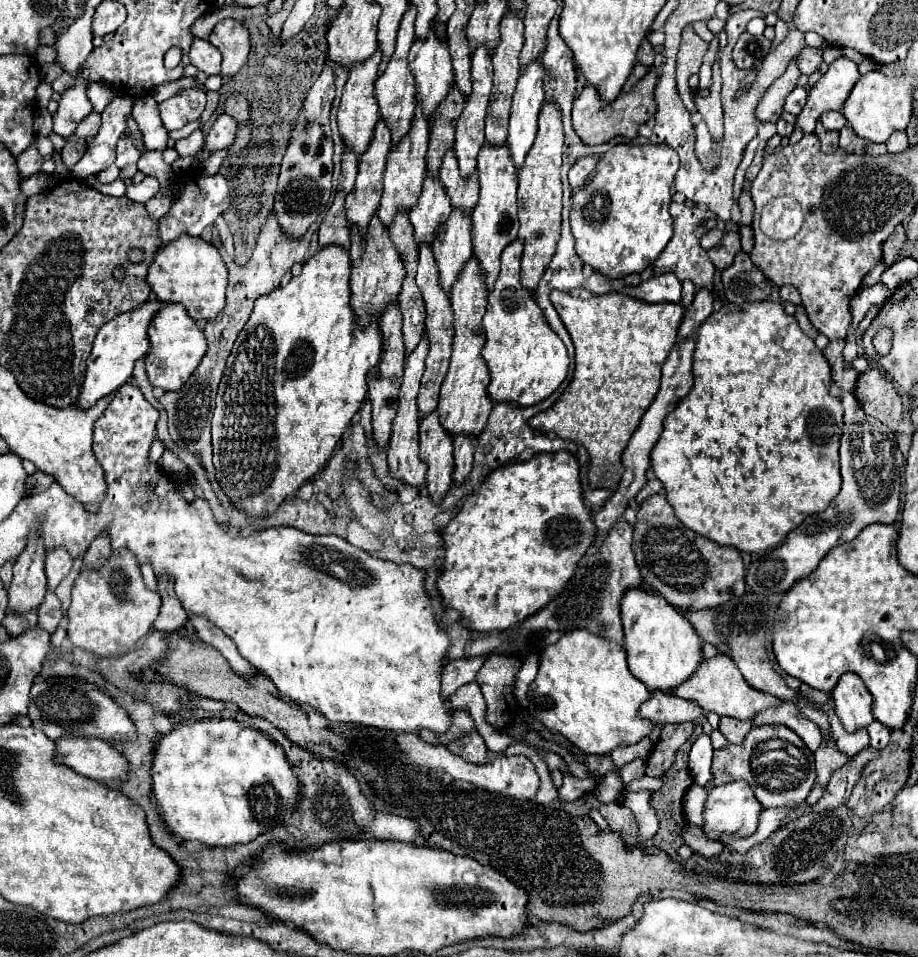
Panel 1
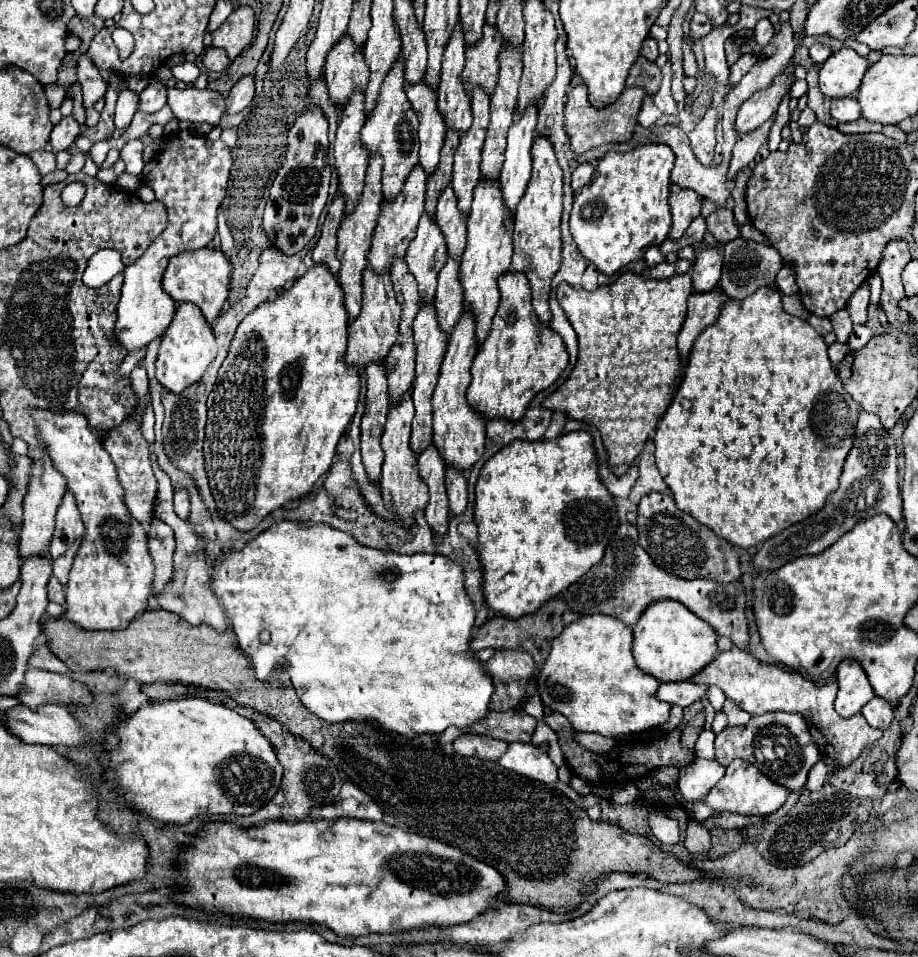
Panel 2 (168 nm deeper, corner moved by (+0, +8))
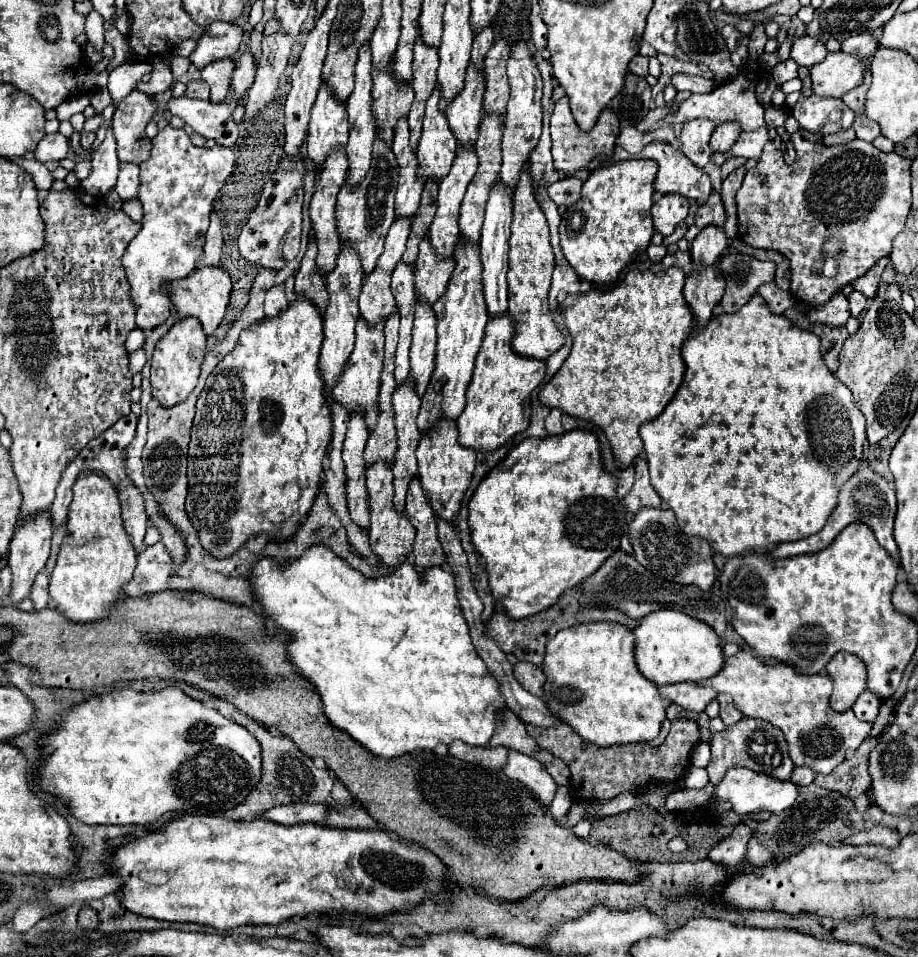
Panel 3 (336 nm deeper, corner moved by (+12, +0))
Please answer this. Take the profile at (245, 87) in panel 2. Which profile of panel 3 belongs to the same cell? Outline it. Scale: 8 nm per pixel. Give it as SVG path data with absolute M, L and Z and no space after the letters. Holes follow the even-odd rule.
M249 51L243 53L235 61L235 69L233 69L233 77L231 77L231 93L241 97L249 91L249 87L253 85L253 77L255 77L255 65L257 63Z

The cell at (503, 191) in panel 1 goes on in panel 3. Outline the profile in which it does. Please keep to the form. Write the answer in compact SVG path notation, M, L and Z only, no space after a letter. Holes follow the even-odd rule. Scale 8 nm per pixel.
M457 237L453 259L457 261L457 267L449 279L449 285L443 293L443 297L437 299L433 305L437 315L437 357L435 357L435 373L431 377L431 383L425 391L421 411L417 417L419 431L427 429L439 413L447 413L447 417L457 419L465 405L465 391L473 375L473 363L481 347L483 329L489 321L487 303L483 295L483 263L481 263L481 249L479 243L471 243L463 237Z

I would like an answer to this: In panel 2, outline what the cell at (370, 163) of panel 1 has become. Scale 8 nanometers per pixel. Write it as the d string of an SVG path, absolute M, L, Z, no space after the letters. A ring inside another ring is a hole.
M371 157L369 167L367 167L367 177L365 177L365 189L361 195L361 201L357 209L347 215L339 227L339 243L337 243L337 259L341 261L341 271L339 271L339 285L345 295L345 309L349 313L349 321L353 321L359 315L361 309L361 299L363 299L363 271L367 267L367 253L371 249L373 241L373 231L381 213L381 157Z

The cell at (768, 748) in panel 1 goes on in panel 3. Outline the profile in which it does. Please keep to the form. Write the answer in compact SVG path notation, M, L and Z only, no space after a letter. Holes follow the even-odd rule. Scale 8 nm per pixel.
M743 717L733 727L727 727L725 731L715 733L711 737L709 745L711 745L711 761L707 765L707 773L709 773L709 781L713 785L723 779L723 775L729 767L737 767L737 765L747 767L747 769L761 773L761 775L775 777L779 781L787 781L795 769L795 765L789 757L789 745L787 745L783 731L773 727L771 723L763 721L763 719Z

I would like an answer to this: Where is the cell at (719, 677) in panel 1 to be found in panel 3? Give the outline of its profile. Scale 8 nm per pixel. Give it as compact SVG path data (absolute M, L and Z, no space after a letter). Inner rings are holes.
M739 651L737 655L727 657L721 671L711 679L701 681L701 685L729 695L745 717L759 717L779 727L787 737L795 767L807 765L821 775L829 775L841 765L845 761L845 751L855 751L871 731L871 723L859 721L853 711L835 713L829 707L833 689L829 675L803 675L783 663L767 665L751 651Z

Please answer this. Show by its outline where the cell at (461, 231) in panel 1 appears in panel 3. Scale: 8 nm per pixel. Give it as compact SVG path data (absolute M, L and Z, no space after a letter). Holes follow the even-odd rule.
M419 301L415 309L413 343L409 355L411 355L411 373L415 373L415 385L421 397L435 371L435 347L437 347L437 315L429 303Z

